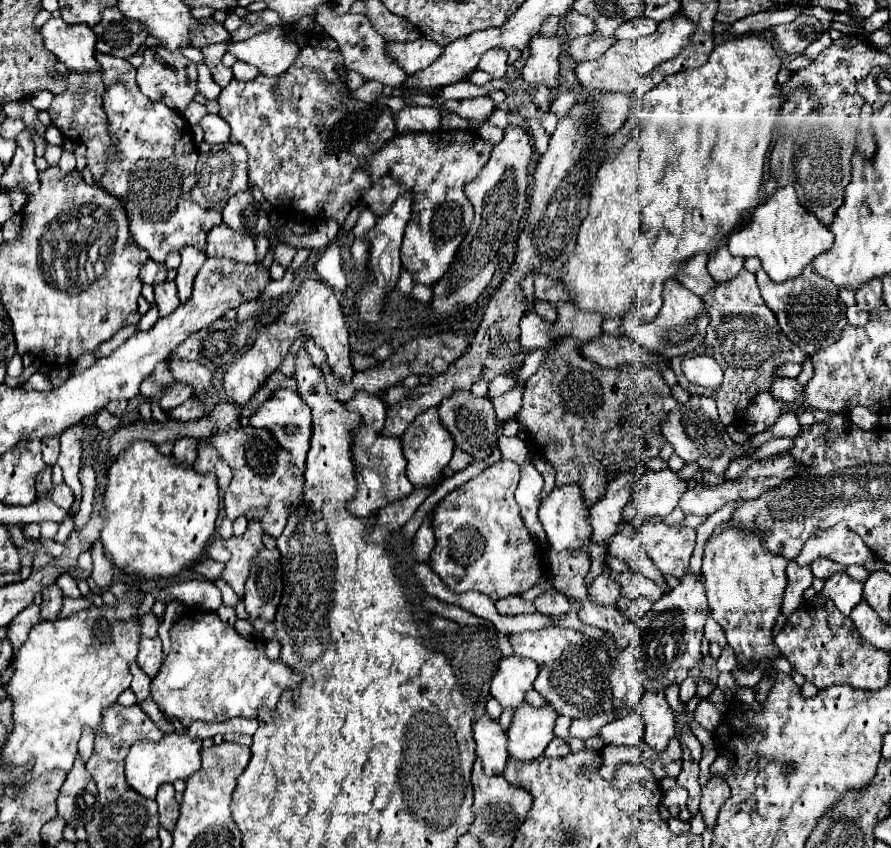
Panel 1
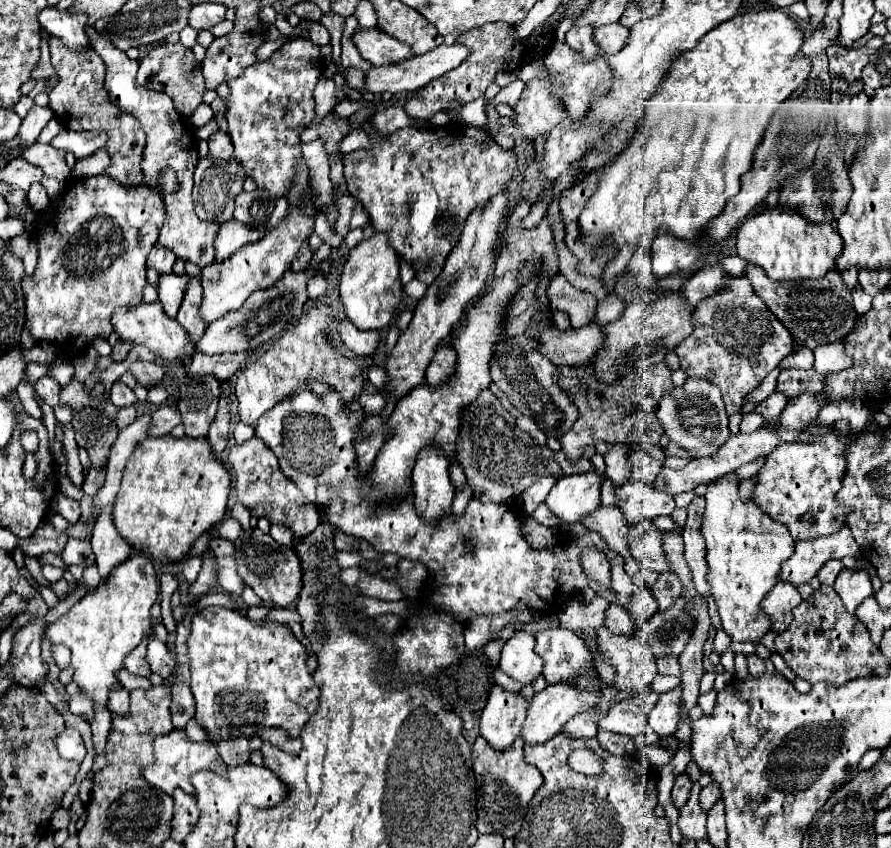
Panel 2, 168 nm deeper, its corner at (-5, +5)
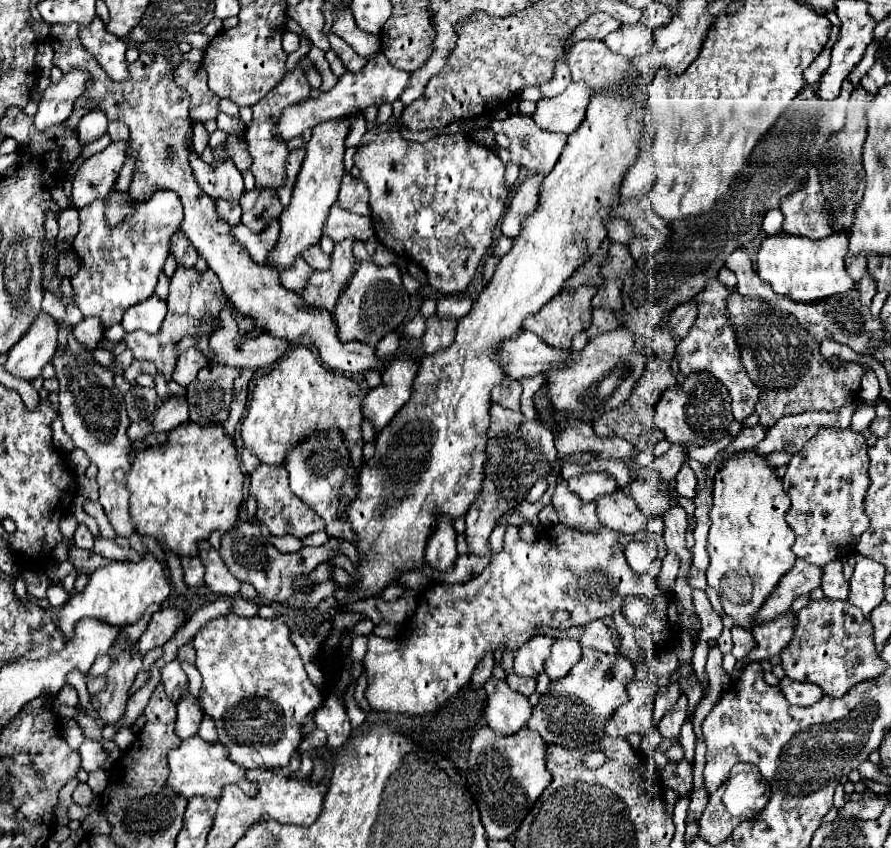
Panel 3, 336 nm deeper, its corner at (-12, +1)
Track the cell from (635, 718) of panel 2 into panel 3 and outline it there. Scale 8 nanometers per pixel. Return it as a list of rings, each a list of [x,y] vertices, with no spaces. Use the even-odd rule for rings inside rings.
[[[671,681],[667,687],[661,687],[657,691],[657,699],[655,699],[655,713],[653,713],[653,725],[657,727],[657,723],[661,721],[661,717],[667,713],[667,709],[671,709],[675,705],[675,701],[681,695],[681,689],[677,685],[677,681]]]

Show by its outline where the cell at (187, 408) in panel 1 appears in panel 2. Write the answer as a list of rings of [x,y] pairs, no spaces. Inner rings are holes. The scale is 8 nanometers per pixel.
[[[162,405],[162,407],[156,409],[154,415],[152,415],[150,435],[152,435],[152,437],[164,437],[164,435],[168,435],[178,423],[182,423],[180,411],[174,409],[174,407],[170,407],[170,405]]]

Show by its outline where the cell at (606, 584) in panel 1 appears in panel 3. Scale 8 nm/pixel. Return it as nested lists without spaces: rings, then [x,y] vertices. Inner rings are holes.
[[[583,647],[579,663],[567,673],[567,677],[553,681],[549,691],[543,693],[539,705],[533,709],[527,727],[537,731],[541,739],[549,743],[561,743],[563,747],[585,745],[603,737],[603,723],[623,703],[627,703],[625,683],[633,677],[635,667],[631,661],[619,655],[607,655],[603,651]]]

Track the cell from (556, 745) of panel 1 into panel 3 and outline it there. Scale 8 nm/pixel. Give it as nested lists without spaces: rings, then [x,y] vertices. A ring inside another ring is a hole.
[[[631,679],[627,683],[629,701],[613,711],[607,719],[603,731],[611,737],[627,737],[629,733],[643,735],[651,727],[651,713],[653,701],[657,693],[657,679],[651,681],[637,681]]]

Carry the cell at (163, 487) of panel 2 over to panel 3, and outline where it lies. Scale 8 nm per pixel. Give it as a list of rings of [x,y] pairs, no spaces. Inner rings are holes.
[[[191,421],[183,423],[169,431],[169,441],[163,447],[147,447],[131,463],[131,471],[127,473],[127,487],[131,491],[129,515],[135,523],[135,531],[143,537],[163,541],[163,545],[179,557],[193,557],[199,553],[199,541],[209,539],[215,529],[233,529],[239,505],[243,501],[243,481],[245,477],[237,461],[233,439],[223,431],[221,425],[199,427]]]

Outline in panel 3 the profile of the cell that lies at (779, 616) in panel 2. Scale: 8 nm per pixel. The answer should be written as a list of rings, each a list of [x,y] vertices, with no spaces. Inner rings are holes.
[[[789,609],[775,617],[771,623],[761,623],[755,625],[753,637],[757,641],[757,647],[739,663],[751,663],[751,661],[763,661],[773,655],[779,655],[779,651],[791,641],[793,631],[795,631],[797,615]]]

